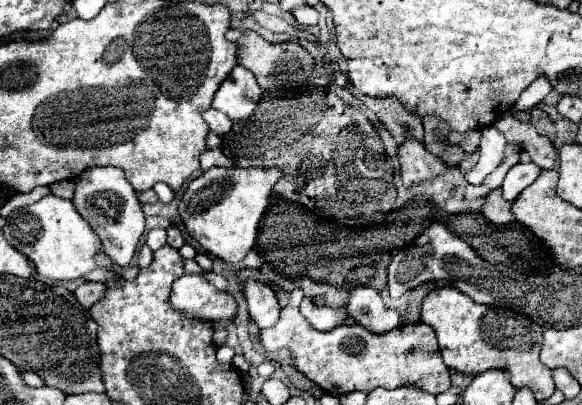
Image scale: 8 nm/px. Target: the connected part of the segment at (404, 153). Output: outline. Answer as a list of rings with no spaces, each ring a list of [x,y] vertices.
[[[405,135],[405,141],[397,147],[397,161],[401,167],[401,181],[407,189],[451,169],[441,157],[431,155],[425,143],[413,135]]]

